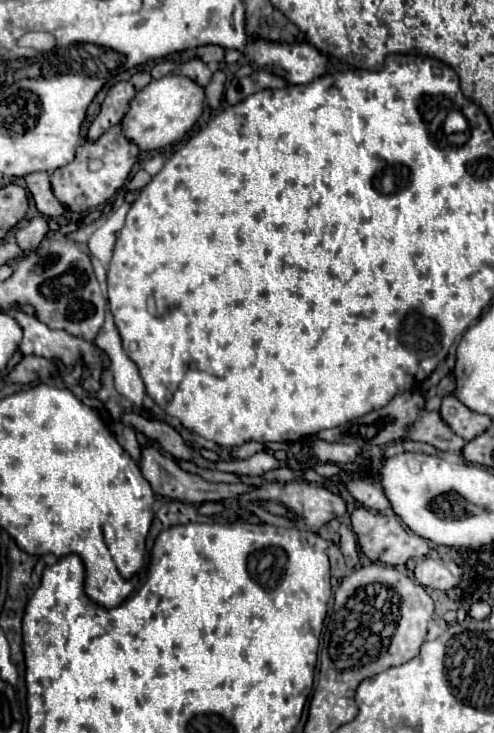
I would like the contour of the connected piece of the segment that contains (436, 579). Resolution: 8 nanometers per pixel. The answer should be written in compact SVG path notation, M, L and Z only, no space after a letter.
M426 557L424 561L420 561L414 569L416 581L422 583L424 587L430 589L454 589L460 585L460 579L464 577L464 571L458 563L450 561L450 559L430 559Z

